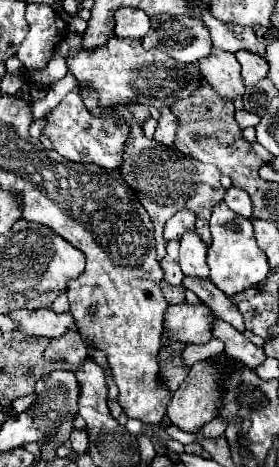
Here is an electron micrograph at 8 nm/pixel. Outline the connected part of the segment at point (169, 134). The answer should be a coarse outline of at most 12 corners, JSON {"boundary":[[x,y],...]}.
{"boundary":[[160,108],[154,138],[168,146],[174,142],[178,118]]}

